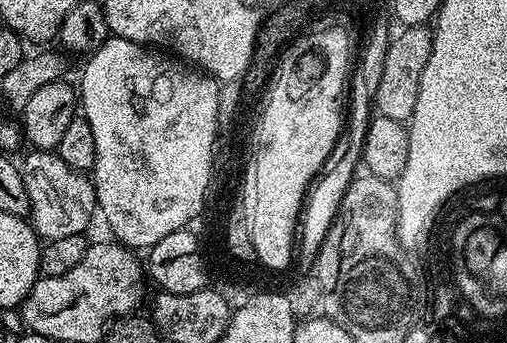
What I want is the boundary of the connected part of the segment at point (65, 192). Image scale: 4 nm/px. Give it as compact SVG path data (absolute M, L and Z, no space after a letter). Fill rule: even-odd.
M34 149L30 151L30 154L27 155L23 161L20 161L20 168L22 171L22 182L24 183L24 191L28 195L28 199L30 200L30 211L28 214L28 220L31 225L34 226L35 233L38 234L39 238L43 242L47 241L55 241L56 239L64 239L67 235L83 235L87 232L86 228L90 225L90 220L93 219L94 213L96 217L96 210L98 209L98 196L96 195L96 191L94 190L94 182L91 180L89 176L85 172L79 171L77 169L73 169L72 167L68 167L68 163L64 163L64 159L60 159L60 155L57 151L47 151L44 149Z

